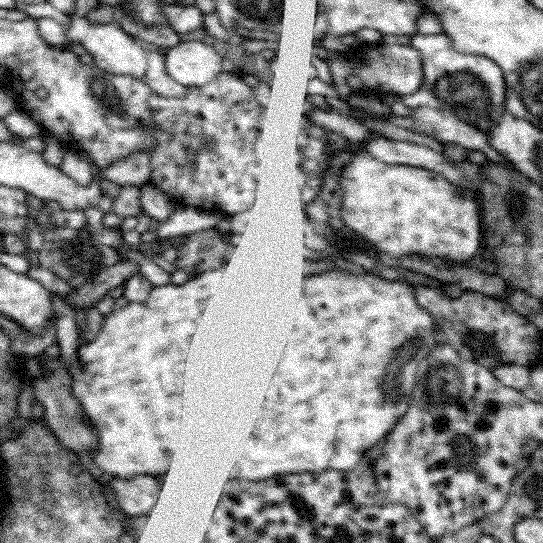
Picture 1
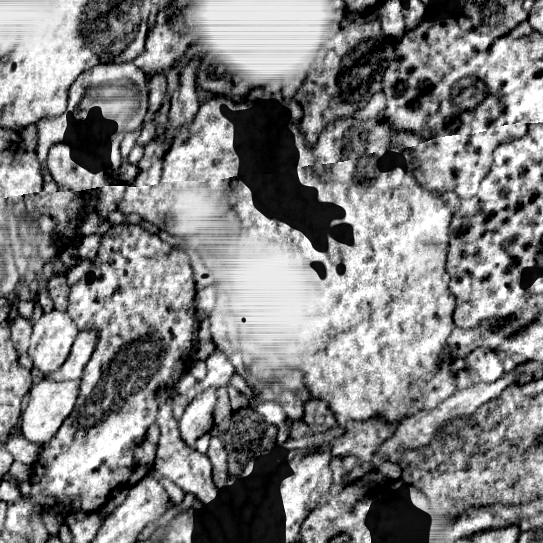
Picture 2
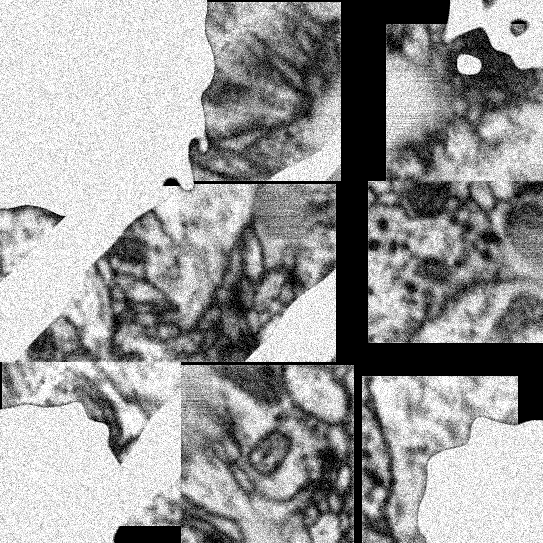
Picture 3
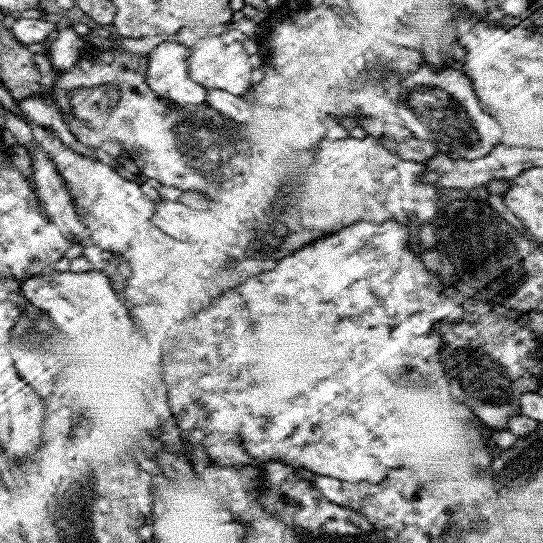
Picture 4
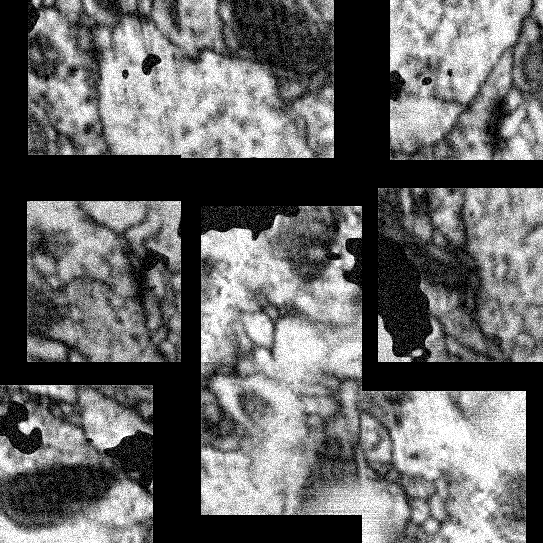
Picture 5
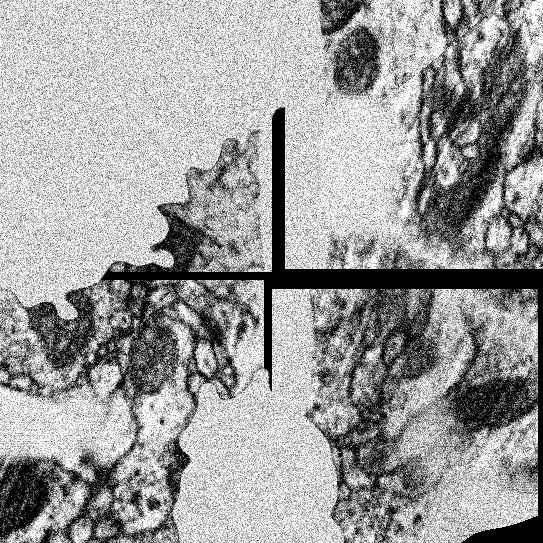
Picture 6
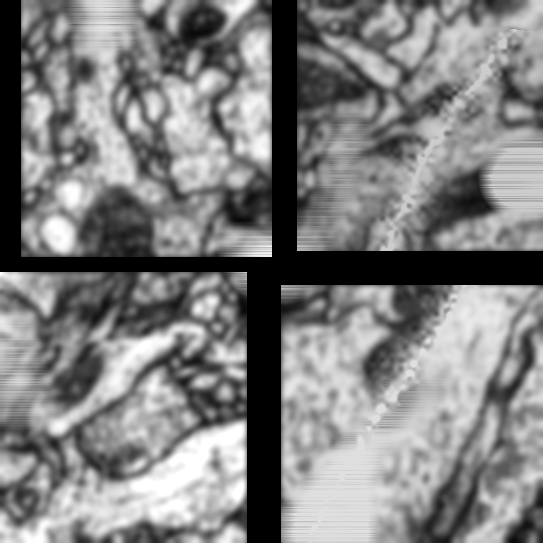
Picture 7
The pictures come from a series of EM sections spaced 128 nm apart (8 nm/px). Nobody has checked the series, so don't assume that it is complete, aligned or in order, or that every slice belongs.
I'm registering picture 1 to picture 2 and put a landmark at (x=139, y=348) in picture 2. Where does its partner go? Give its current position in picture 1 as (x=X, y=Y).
(x=183, y=154)

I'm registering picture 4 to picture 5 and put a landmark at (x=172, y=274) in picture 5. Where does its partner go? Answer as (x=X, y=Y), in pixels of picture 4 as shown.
(x=110, y=25)

